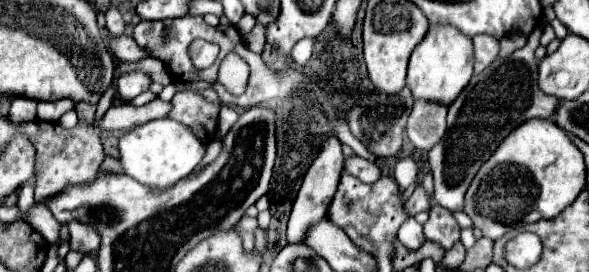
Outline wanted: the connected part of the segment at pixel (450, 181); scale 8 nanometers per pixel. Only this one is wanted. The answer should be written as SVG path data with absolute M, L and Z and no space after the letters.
M542 29L532 31L522 49L514 51L508 59L496 59L482 73L474 75L452 107L448 107L446 135L428 151L428 163L434 175L434 201L438 205L450 211L462 211L472 177L478 173L480 165L490 159L506 135L528 119L548 119L554 113L558 99L554 95L544 95L536 83L538 63L534 51L540 35Z

